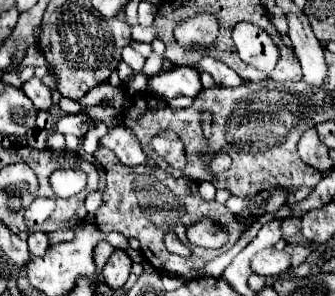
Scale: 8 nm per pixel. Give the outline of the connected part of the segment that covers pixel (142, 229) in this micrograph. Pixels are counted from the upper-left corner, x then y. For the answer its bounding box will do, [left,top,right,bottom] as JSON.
[94,147,244,279]

